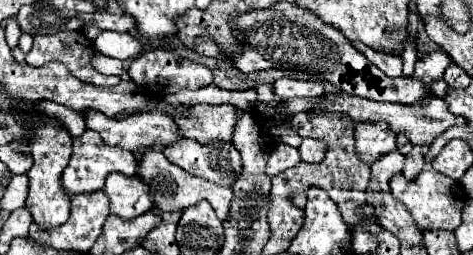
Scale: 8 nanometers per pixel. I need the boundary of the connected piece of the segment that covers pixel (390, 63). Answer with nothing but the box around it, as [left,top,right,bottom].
[353,43,403,77]

